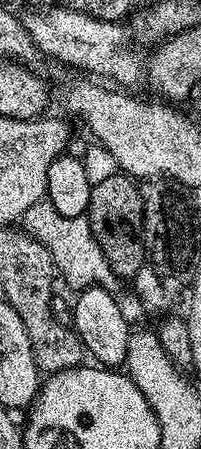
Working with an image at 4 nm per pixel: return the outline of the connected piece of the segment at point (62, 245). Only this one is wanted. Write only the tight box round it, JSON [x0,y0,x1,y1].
[21,203,121,294]

